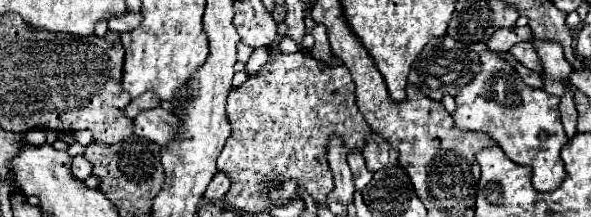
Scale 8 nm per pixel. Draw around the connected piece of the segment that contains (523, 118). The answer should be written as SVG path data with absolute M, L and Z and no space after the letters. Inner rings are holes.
M495 52L481 54L481 72L473 82L469 82L469 86L465 86L465 90L461 90L461 94L455 94L455 102L455 126L459 130L485 132L497 140L513 162L531 164L531 182L537 192L553 192L567 178L559 156L565 142L569 142L561 122L559 98L545 94L541 88L525 86L521 76L513 72L513 66L497 58ZM541 134L547 134L547 138L541 140Z

